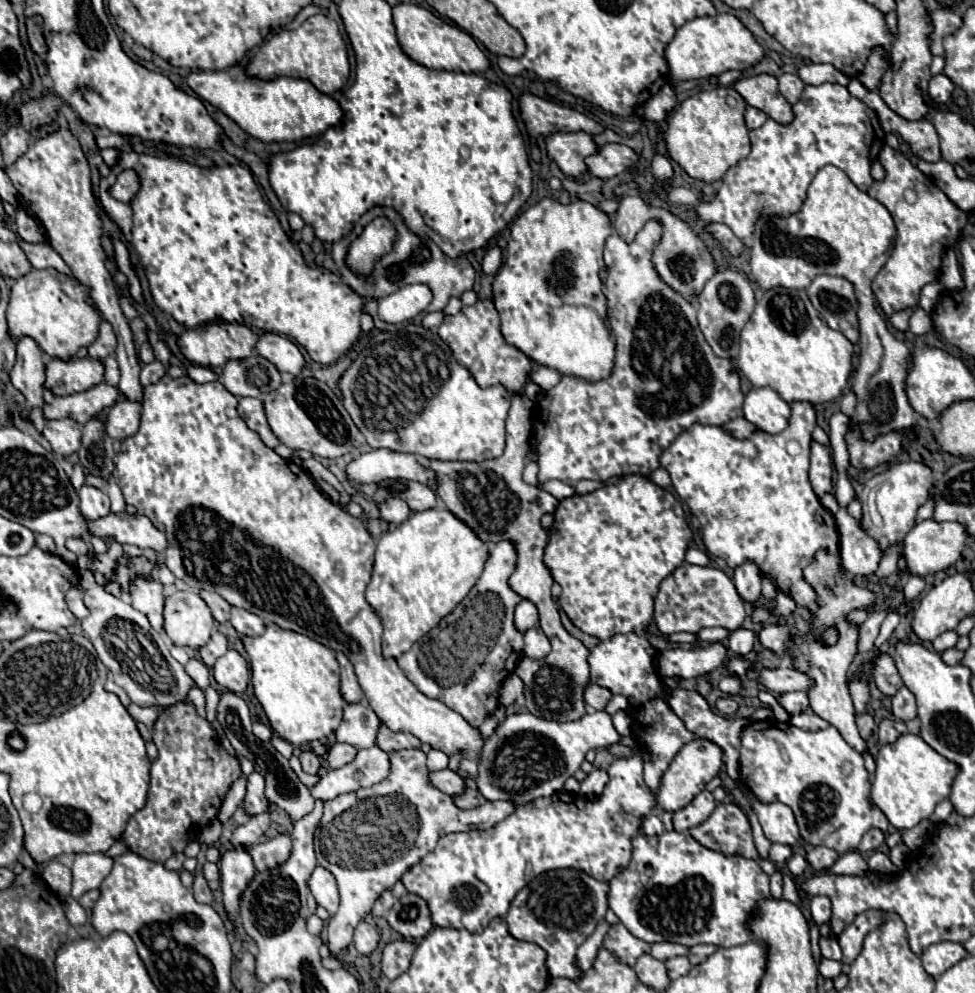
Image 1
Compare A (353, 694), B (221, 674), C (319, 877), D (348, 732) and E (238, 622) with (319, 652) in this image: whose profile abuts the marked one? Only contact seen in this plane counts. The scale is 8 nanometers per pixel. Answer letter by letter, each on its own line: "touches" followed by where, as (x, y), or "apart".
A: touches (339, 678)
B: touches (249, 671)
C: apart
D: touches (341, 719)
E: touches (257, 635)

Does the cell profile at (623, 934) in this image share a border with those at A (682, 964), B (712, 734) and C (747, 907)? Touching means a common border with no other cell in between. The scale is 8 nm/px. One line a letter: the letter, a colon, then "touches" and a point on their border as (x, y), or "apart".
A: apart
B: apart
C: touches (633, 933)

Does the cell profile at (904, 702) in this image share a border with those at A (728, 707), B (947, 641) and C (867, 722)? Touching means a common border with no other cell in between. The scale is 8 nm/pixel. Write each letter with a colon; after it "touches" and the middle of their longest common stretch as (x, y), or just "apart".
A: apart
B: apart
C: apart

